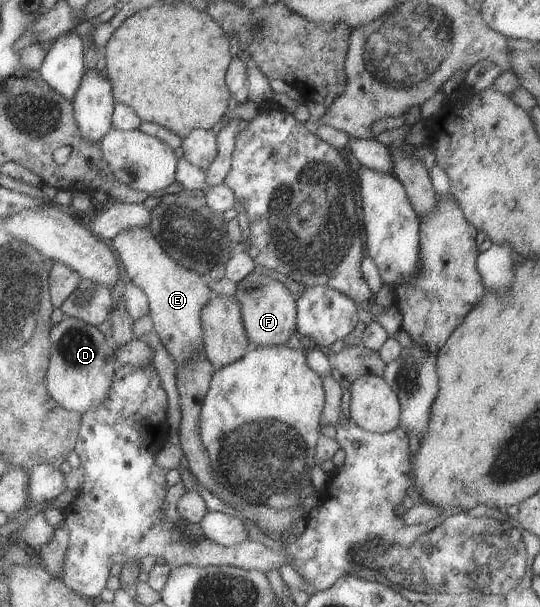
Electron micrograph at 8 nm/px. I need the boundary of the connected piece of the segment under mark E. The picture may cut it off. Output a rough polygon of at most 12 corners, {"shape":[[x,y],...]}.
{"shape":[[149,225],[110,246],[146,292],[175,363],[204,350],[208,277],[175,262]]}

